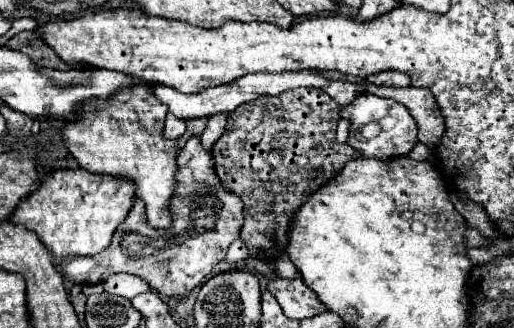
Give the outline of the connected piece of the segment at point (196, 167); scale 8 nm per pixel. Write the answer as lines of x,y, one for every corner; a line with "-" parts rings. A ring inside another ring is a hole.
192,135
178,155
178,191
172,207
174,227
154,231
146,223
142,203
136,199
126,221
118,225
112,245
92,257
66,257
62,261
64,277
78,285
88,285
102,283
114,273
132,273
142,277
164,299
188,295
226,257
230,243
238,239
244,225
242,201
222,187
214,175
212,155
202,149
198,135

